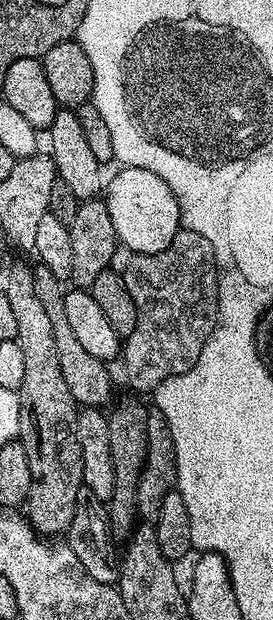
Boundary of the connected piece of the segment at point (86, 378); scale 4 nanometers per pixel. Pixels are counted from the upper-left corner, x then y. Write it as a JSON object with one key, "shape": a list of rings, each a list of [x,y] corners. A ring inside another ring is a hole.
{"shape":[[[40,266],[34,272],[34,290],[38,294],[38,302],[50,314],[50,322],[54,322],[54,346],[58,346],[58,362],[62,362],[62,378],[66,378],[66,386],[70,394],[76,400],[77,405],[85,408],[100,408],[112,396],[112,376],[108,373],[109,365],[103,360],[94,358],[82,350],[78,338],[70,331],[70,321],[66,318],[66,306],[64,305],[65,289],[62,281],[50,270]]]}

